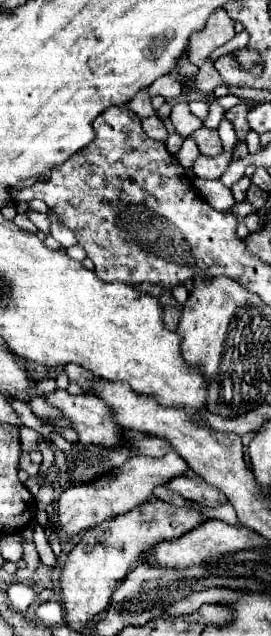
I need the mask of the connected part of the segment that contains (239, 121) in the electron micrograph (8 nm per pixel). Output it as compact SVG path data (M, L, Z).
M240 103L240 105L236 105L236 107L232 107L232 109L226 111L226 119L232 123L232 127L234 127L236 135L238 135L238 143L242 143L246 139L248 131L250 131L248 129L248 121L246 121L246 111L248 109L250 109L248 105Z

